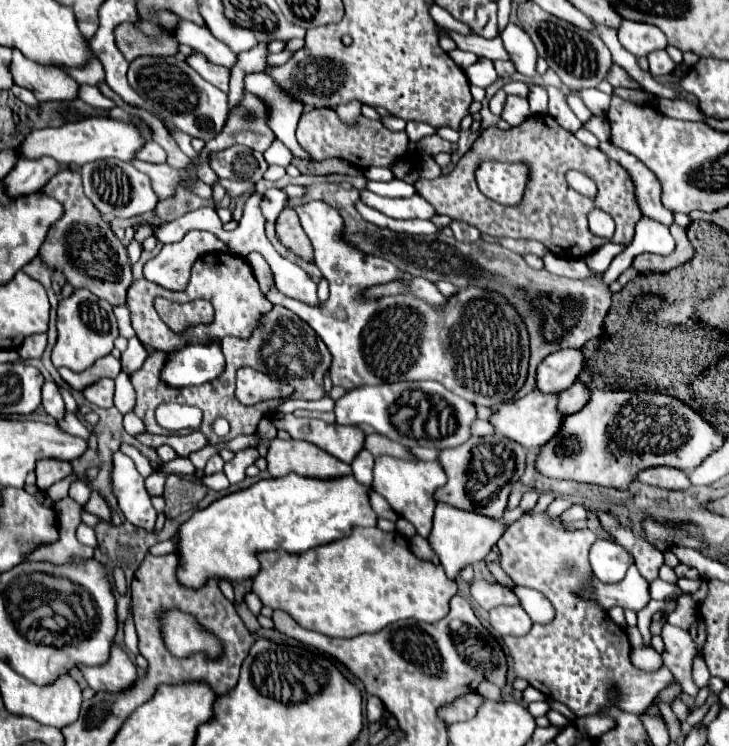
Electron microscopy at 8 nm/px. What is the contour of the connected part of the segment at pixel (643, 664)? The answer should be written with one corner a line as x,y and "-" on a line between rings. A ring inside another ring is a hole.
634,648
632,650
632,662
636,664
636,668
646,668
646,670
654,670
660,668
662,658
656,650
650,648

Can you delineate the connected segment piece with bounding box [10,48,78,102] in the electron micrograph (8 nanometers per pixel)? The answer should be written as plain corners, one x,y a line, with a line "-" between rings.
12,48
10,70
12,70
14,82
32,90
40,102
42,100
70,102
78,94
78,82
74,82
66,72
60,72
60,68
52,68
52,66
28,60
16,48

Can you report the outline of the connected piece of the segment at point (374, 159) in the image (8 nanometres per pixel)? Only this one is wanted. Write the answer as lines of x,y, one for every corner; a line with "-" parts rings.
310,110
304,112
298,128
296,128
296,138
302,150
310,154
312,160
326,160
326,158
342,158
352,162
354,166
366,170
372,166
386,166
392,168
398,160
410,160
416,162
416,152
408,148
410,138
408,134
402,132
390,132
382,122
378,120
368,120
360,118
356,126
344,126
338,122
338,116
334,110

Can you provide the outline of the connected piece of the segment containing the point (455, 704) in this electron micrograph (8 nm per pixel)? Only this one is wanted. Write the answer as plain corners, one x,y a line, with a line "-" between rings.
470,692
466,696
460,696
456,700
452,700
450,704
444,704
438,708
438,718
450,726
454,722
460,722
460,720
470,720
476,710
480,708
480,704
484,702
484,698
478,694
478,692

